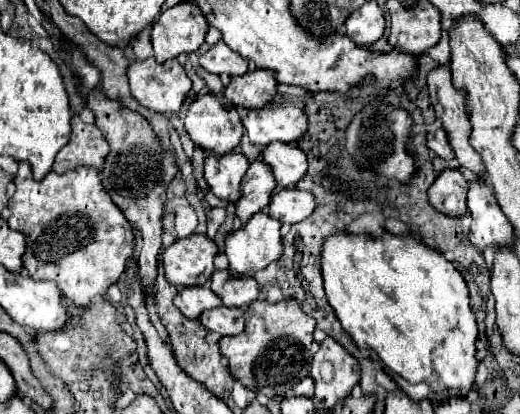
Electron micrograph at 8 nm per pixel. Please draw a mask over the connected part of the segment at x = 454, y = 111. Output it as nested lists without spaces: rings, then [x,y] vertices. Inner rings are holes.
[[[442,65],[438,67],[436,71],[432,71],[428,75],[428,93],[430,93],[430,101],[434,105],[434,111],[436,111],[436,119],[442,121],[442,129],[448,133],[448,139],[450,139],[450,147],[454,149],[454,155],[460,163],[460,167],[466,167],[470,169],[476,177],[484,177],[486,171],[484,171],[484,165],[482,165],[482,159],[480,155],[472,149],[468,137],[470,137],[470,121],[468,121],[468,115],[466,115],[466,107],[464,107],[464,95],[462,91],[458,91],[454,85],[452,85],[452,73],[450,73],[450,67],[448,65]]]

